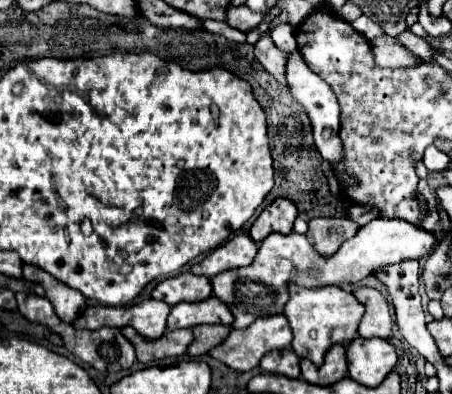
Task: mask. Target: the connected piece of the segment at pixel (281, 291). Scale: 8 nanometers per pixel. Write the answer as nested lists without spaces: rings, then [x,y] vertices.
[[[374,219],[368,225],[360,227],[358,233],[344,241],[336,255],[324,257],[312,249],[306,235],[290,233],[270,233],[258,249],[256,259],[248,267],[232,269],[218,273],[212,277],[214,297],[224,301],[234,315],[234,329],[248,327],[258,317],[282,313],[288,301],[288,283],[308,279],[308,289],[326,287],[326,285],[342,285],[342,283],[358,283],[382,269],[384,265],[394,265],[406,259],[422,259],[434,243],[434,235],[424,231],[422,227],[414,227],[400,219]]]

